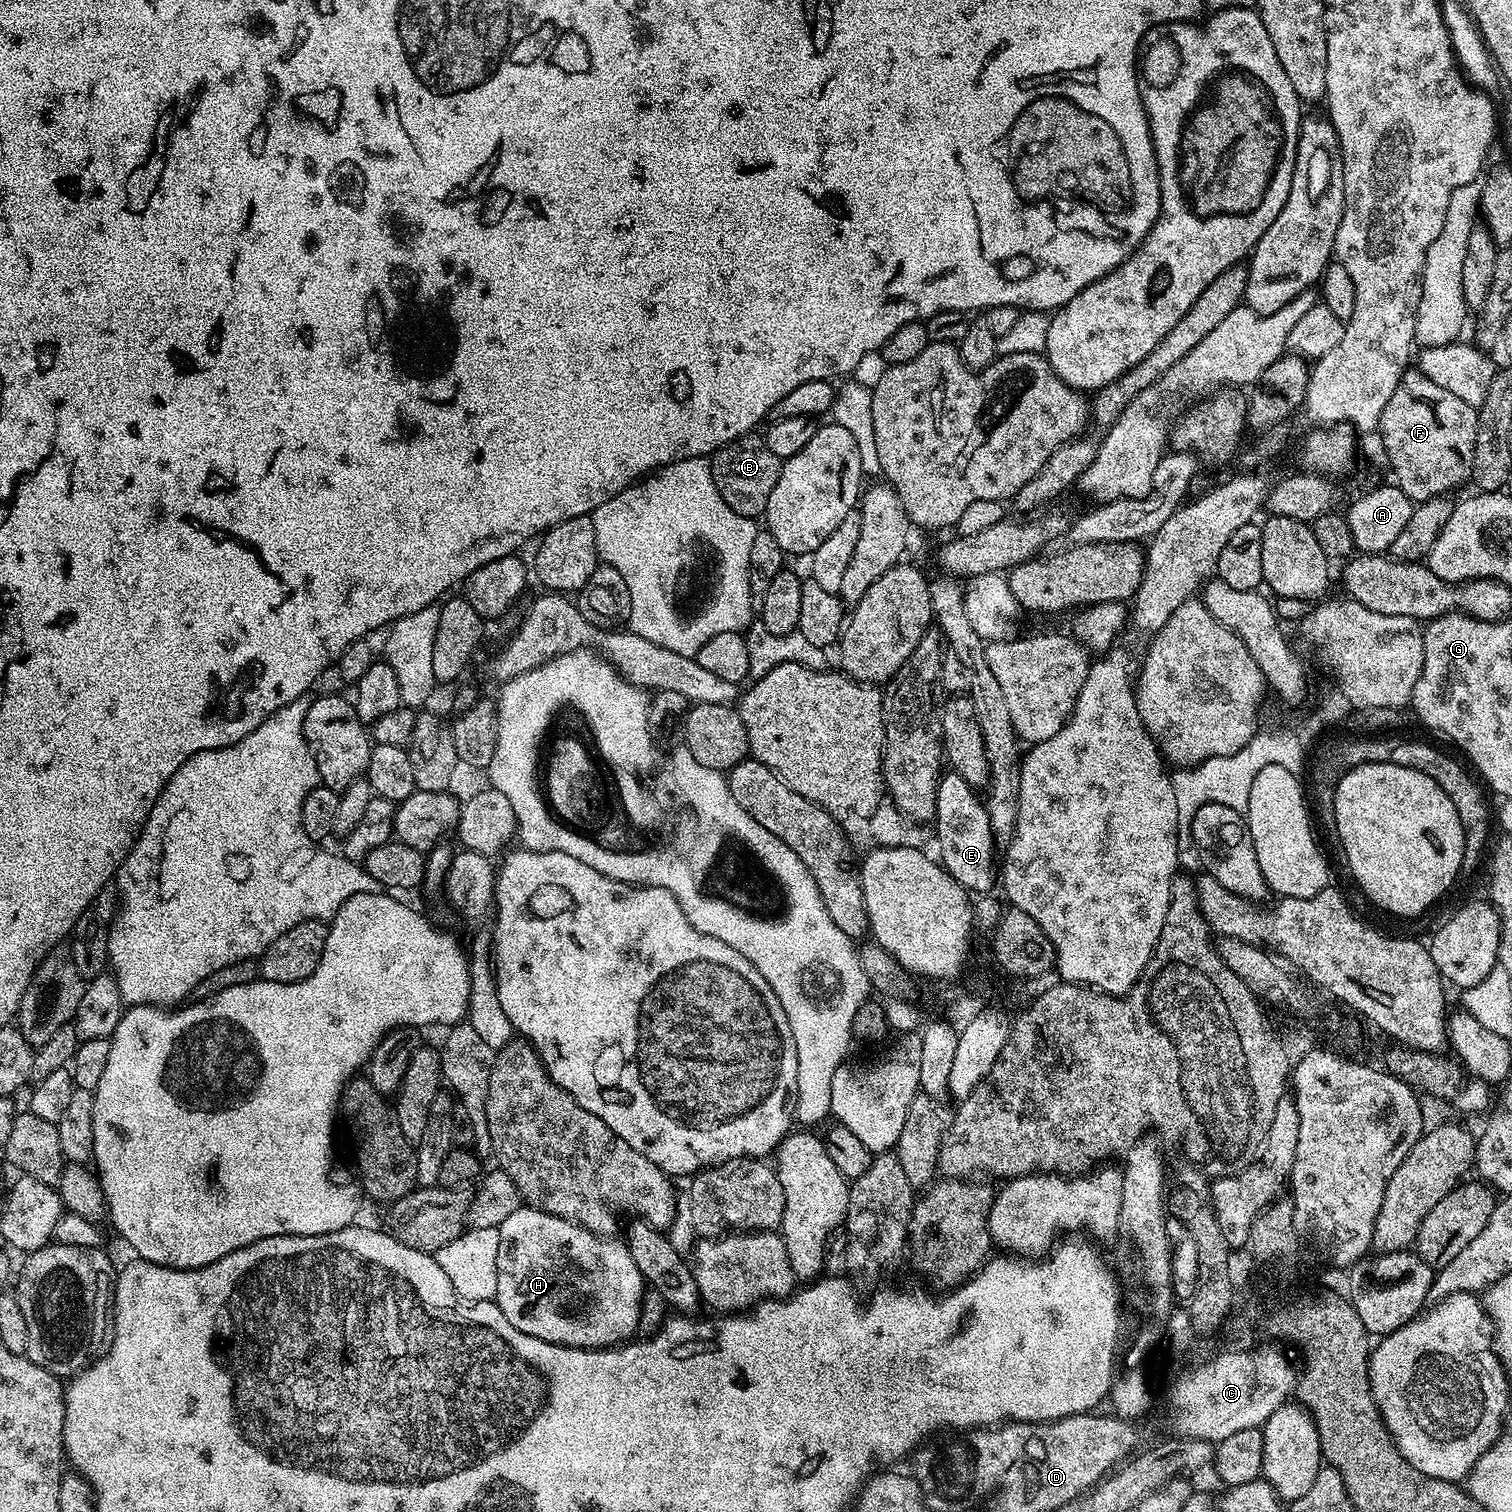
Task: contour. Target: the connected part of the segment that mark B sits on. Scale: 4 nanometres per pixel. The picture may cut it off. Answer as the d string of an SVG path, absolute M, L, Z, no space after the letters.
M763 435L740 436L713 452L710 459L714 486L718 486L718 494L722 494L726 506L743 516L763 517L782 463L777 456L770 454L770 446L766 446Z

